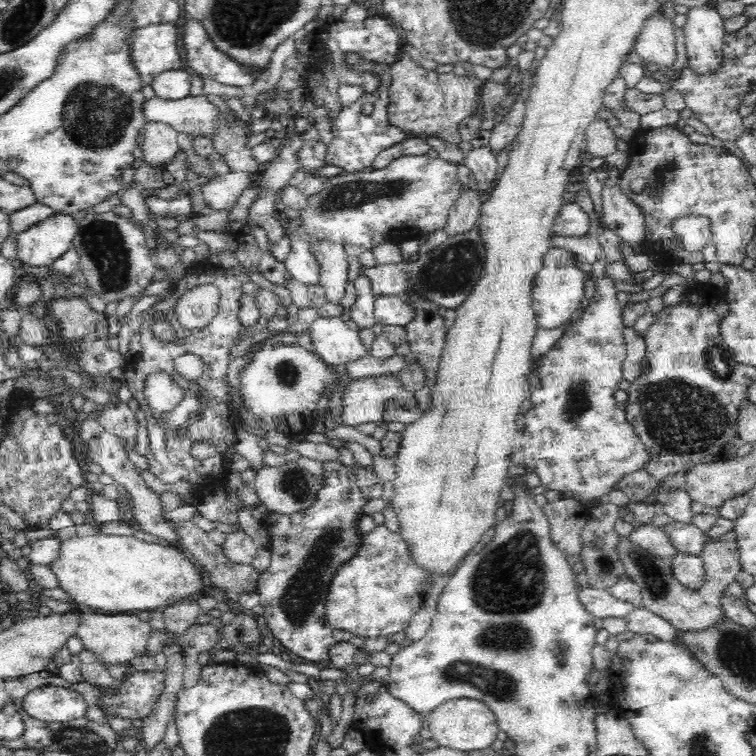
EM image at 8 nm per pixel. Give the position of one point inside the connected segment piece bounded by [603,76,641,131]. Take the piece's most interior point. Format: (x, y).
(615, 98)

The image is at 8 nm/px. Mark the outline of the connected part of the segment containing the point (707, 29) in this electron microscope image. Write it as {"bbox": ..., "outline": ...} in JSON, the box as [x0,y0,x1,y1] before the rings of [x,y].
{"bbox":[683,6,726,72],"outline":[[[690,6],[688,10],[688,20],[683,27],[687,60],[692,65],[695,72],[708,72],[720,64],[723,56],[723,39],[726,36],[724,29],[724,18],[716,11],[716,7],[708,6]]]}

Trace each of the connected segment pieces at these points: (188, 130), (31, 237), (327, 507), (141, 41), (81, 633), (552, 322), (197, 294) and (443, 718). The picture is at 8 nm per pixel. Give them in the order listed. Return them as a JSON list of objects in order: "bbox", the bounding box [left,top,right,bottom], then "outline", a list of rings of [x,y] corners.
[{"bbox":[144,95,231,144],"outline":[[[204,95],[201,96],[188,96],[188,98],[184,98],[183,100],[161,100],[160,98],[152,98],[151,100],[148,100],[146,102],[146,104],[144,104],[144,114],[145,117],[147,118],[148,121],[152,120],[152,121],[156,121],[156,122],[166,122],[168,123],[170,126],[173,126],[178,132],[182,132],[182,134],[188,134],[188,136],[192,136],[192,138],[208,138],[208,140],[212,140],[212,144],[213,144],[213,140],[215,139],[215,136],[220,132],[220,131],[229,131],[231,128],[229,128],[229,119],[228,117],[226,117],[226,115],[224,115],[222,112],[220,112],[219,108],[217,108],[216,106],[214,106],[214,104],[212,104],[212,102],[210,102],[210,100],[208,100],[208,98]]]},{"bbox":[15,213,79,267],"outline":[[[54,213],[42,222],[33,223],[25,230],[19,231],[15,237],[17,257],[22,264],[52,267],[53,262],[71,248],[72,241],[79,232],[79,224],[71,214]]]},{"bbox":[258,460,370,663],"outline":[[[339,460],[321,462],[321,487],[316,499],[305,510],[295,514],[268,513],[262,524],[268,530],[269,540],[266,549],[270,551],[271,561],[262,572],[258,589],[259,604],[263,606],[262,621],[272,637],[278,638],[283,646],[289,648],[312,663],[328,661],[329,648],[337,641],[332,637],[334,629],[326,621],[325,606],[332,580],[359,553],[363,536],[359,523],[368,514],[370,499],[357,484],[356,470],[344,466]]]},{"bbox":[132,22,184,87],"outline":[[[174,22],[152,24],[136,30],[136,40],[132,42],[132,56],[135,59],[136,68],[141,74],[144,87],[152,85],[153,79],[164,70],[184,68],[176,40],[178,40],[178,24],[174,24]]]},{"bbox":[72,612,150,664],"outline":[[[80,612],[76,616],[76,627],[72,632],[82,643],[82,648],[90,650],[100,662],[105,664],[123,664],[136,656],[140,656],[147,650],[150,623],[138,618],[137,613],[128,614],[102,614],[92,612]]]},{"bbox":[531,247,584,328],"outline":[[[560,247],[548,249],[544,266],[538,271],[531,292],[532,308],[540,328],[558,328],[570,320],[572,312],[579,307],[584,297],[584,277],[576,262],[576,255],[569,250]]]},{"bbox":[173,282,218,330],"outline":[[[205,282],[184,291],[174,304],[173,314],[182,327],[188,330],[206,326],[216,316],[218,287]]]},{"bbox":[425,698,499,753],"outline":[[[455,698],[442,702],[425,716],[428,728],[440,747],[459,750],[467,753],[469,750],[484,750],[497,739],[499,725],[491,708],[480,700],[471,698]]]}]

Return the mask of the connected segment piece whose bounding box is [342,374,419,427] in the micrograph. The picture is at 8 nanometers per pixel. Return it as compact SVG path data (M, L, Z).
M393 374L371 376L351 381L342 394L342 424L356 427L366 422L382 421L382 402L396 398L404 408L419 408L417 404L405 404L412 394L400 387Z

